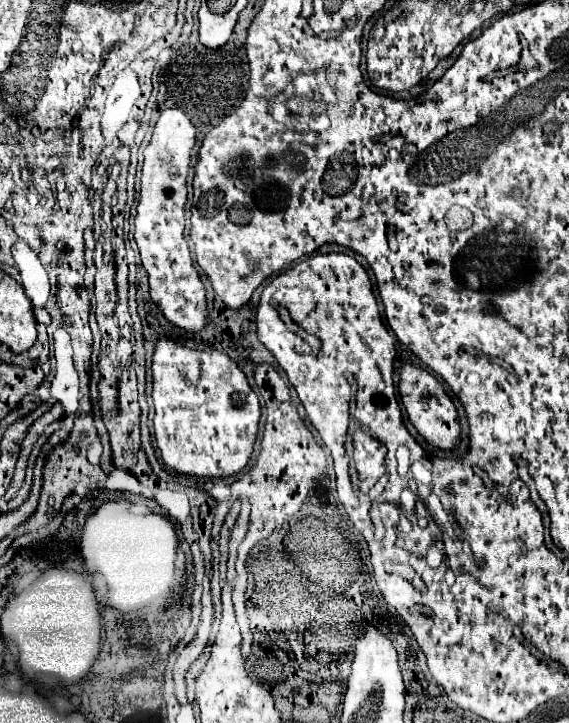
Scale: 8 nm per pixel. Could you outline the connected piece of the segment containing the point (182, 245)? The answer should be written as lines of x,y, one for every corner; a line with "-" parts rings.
165,109
165,113
159,117
151,143
143,151
143,169
141,169
141,181
139,181
139,205
135,215
135,241
139,245
143,267
149,273
149,287
151,287
151,299
159,305
161,313
177,327
187,331
199,331
205,327
207,319
207,307
205,307
205,287
201,285
201,279
193,267
193,261
189,259
189,247
183,237
185,229
185,215
183,207
187,201
187,171
191,165
191,145
195,143
195,129
191,127
191,121
179,111
179,109

